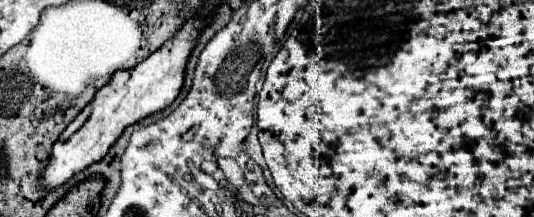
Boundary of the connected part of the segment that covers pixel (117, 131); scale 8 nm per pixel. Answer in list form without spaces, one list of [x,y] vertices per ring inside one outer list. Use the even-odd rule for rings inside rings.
[[[195,18],[193,22],[189,20],[175,38],[167,40],[147,60],[131,70],[113,74],[111,82],[95,94],[93,102],[67,126],[67,130],[61,132],[61,138],[53,144],[47,168],[41,172],[39,178],[39,186],[43,192],[53,192],[55,188],[69,182],[75,174],[87,170],[93,162],[99,162],[127,126],[133,126],[139,120],[165,110],[179,96],[185,76],[185,64],[195,46],[195,40],[199,36],[197,30],[201,30],[201,24],[203,22],[199,18]]]

